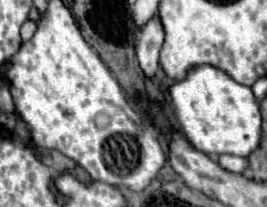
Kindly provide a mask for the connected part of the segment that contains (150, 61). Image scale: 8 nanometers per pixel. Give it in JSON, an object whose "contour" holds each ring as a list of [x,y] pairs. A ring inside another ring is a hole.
{"contour":[[[152,17],[142,29],[142,33],[138,35],[138,43],[136,43],[136,59],[142,73],[148,79],[152,79],[154,73],[158,71],[158,53],[160,53],[162,41],[164,41],[162,25],[156,17]]]}

